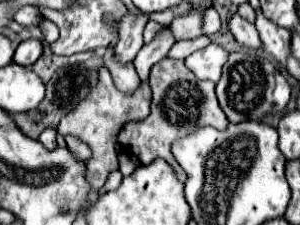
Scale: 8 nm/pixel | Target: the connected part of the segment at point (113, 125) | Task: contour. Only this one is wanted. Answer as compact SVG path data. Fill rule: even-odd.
M99 67L99 79L97 85L93 87L91 95L83 99L75 109L71 109L59 123L57 133L65 137L73 135L87 143L92 151L92 156L86 161L86 179L89 181L93 191L99 191L105 185L109 173L118 169L117 155L117 131L127 123L127 121L141 121L149 115L149 103L151 103L151 89L149 83L141 83L131 95L121 93L107 67Z

